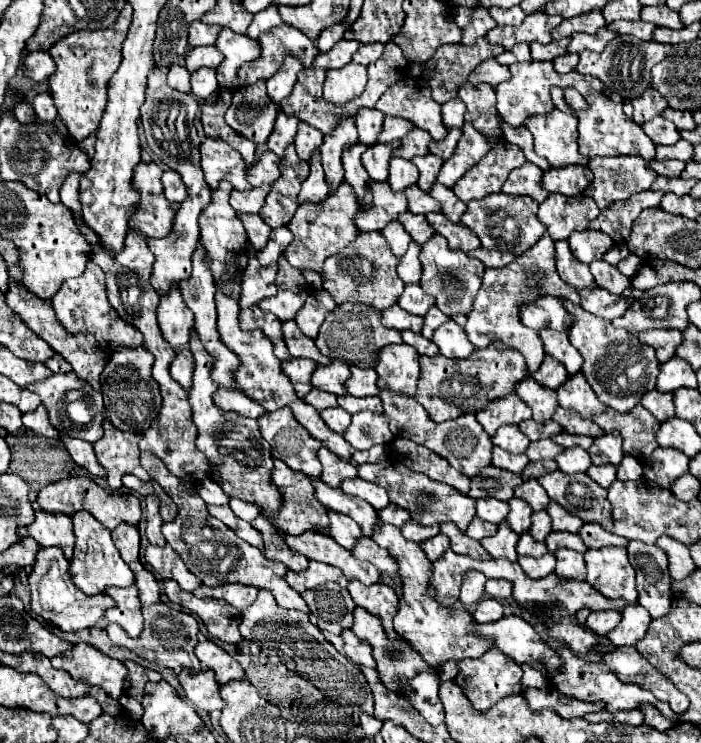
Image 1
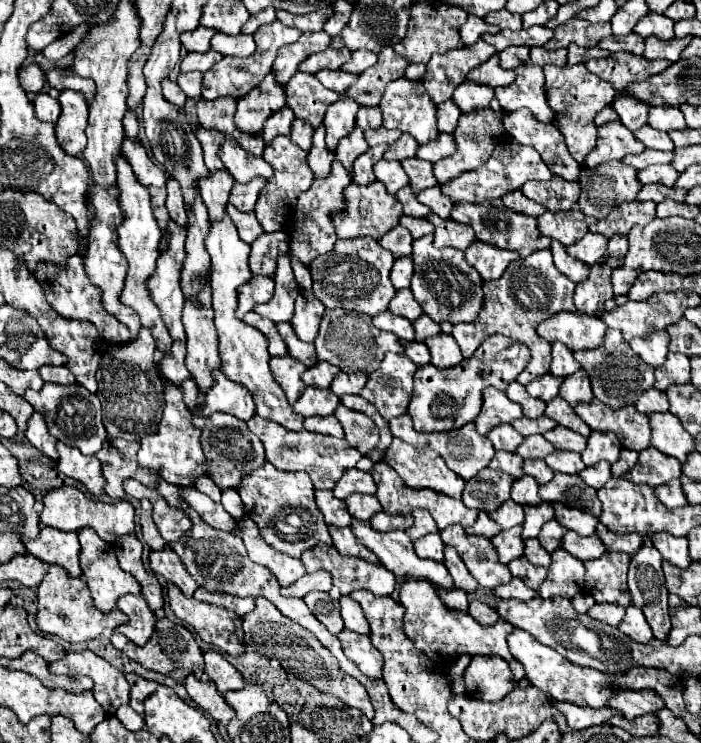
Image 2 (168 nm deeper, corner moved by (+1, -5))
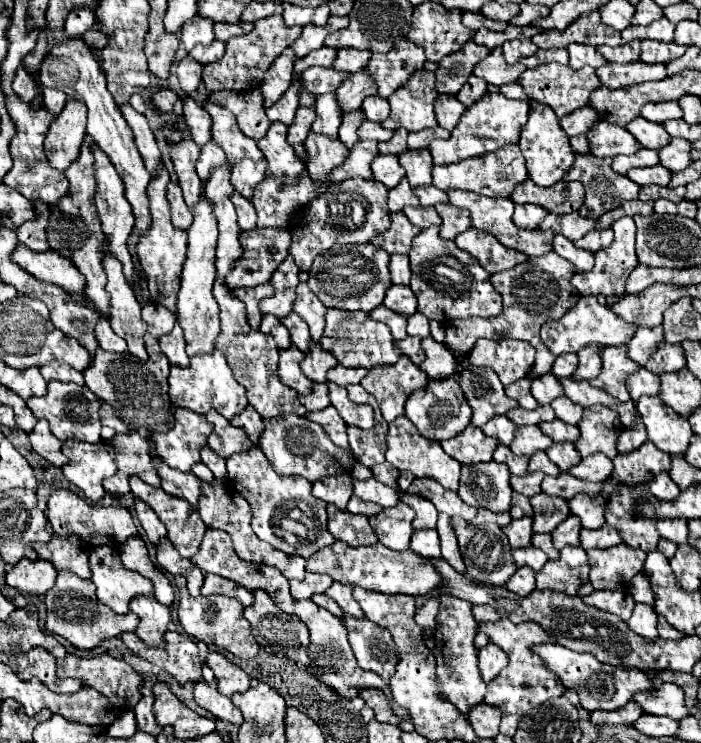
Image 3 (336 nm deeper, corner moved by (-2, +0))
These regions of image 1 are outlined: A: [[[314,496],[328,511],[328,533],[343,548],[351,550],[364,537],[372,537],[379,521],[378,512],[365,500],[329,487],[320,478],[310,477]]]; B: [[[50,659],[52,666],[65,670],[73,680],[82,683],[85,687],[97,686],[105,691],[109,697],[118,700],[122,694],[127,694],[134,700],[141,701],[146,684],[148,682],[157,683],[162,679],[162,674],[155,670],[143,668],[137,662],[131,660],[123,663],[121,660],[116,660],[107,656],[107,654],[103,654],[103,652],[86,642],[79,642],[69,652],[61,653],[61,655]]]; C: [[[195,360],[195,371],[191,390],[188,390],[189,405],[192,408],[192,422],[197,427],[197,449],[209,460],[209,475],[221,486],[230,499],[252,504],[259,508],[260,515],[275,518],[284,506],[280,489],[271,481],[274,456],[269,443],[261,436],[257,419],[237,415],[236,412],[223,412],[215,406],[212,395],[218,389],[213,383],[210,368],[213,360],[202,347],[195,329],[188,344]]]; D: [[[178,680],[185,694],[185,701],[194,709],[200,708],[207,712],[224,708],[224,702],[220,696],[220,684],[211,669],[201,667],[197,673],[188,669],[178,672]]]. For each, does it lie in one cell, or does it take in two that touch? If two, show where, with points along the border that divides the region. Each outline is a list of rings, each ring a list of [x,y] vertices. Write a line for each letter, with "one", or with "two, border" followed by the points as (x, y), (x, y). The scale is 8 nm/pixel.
A: two, border (328, 511), (345, 513), (351, 517), (360, 526), (364, 536)
B: two, border (125, 663), (124, 678), (124, 693)
C: one
D: one

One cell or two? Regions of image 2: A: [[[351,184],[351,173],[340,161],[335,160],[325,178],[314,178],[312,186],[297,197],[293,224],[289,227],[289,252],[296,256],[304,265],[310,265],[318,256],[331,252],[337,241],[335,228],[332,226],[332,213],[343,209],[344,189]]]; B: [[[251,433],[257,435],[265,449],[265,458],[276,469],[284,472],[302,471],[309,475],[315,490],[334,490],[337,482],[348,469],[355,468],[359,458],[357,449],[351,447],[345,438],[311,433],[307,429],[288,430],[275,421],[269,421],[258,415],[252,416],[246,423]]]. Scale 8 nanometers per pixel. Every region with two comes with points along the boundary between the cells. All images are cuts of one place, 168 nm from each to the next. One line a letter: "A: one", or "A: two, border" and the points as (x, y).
A: one
B: one

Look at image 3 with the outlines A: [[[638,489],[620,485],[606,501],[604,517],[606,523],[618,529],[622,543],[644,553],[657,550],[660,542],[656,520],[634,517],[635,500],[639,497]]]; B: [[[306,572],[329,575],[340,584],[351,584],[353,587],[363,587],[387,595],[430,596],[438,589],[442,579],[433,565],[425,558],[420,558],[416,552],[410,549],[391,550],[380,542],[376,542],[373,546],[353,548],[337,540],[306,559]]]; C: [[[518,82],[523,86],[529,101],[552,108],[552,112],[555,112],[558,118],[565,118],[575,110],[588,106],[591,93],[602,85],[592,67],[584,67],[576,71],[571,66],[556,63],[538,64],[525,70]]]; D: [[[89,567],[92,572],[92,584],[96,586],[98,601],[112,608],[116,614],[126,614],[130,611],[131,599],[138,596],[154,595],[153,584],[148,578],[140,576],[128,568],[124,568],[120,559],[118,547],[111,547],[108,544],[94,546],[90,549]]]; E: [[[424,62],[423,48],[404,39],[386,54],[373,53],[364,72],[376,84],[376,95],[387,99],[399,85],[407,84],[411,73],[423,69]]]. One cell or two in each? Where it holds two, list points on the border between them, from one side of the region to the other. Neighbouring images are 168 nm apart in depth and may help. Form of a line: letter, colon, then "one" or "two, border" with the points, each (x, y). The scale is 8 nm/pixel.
A: one
B: one
C: one
D: one
E: one

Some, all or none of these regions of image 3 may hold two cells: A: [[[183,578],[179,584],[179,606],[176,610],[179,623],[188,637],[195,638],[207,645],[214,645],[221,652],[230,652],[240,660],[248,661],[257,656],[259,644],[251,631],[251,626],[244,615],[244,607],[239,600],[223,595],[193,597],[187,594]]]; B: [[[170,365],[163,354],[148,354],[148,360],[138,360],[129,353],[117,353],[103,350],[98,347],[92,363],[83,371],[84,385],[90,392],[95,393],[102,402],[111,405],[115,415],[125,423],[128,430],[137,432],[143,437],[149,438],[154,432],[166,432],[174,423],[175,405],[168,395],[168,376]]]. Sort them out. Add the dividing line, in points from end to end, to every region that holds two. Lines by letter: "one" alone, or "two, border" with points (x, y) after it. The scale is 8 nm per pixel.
A: one
B: one

